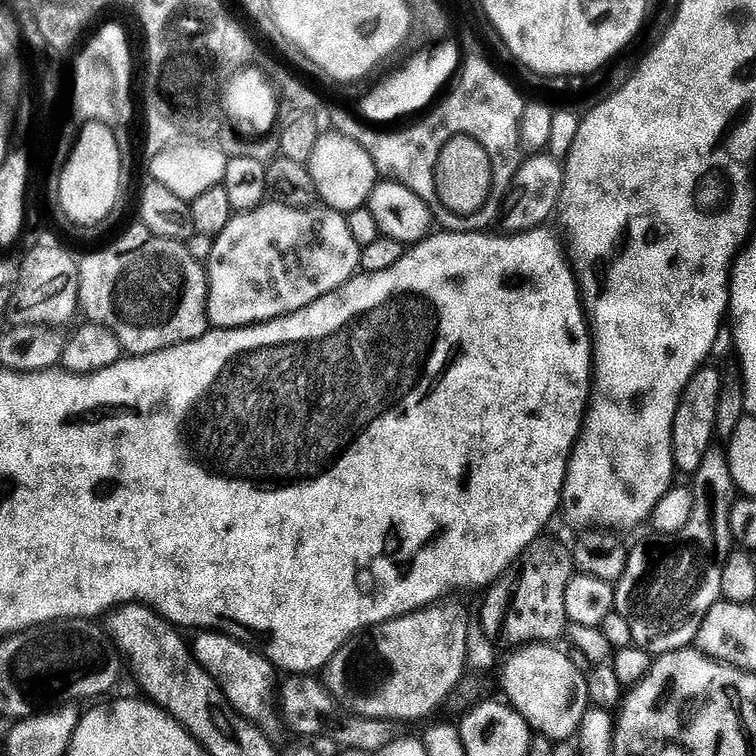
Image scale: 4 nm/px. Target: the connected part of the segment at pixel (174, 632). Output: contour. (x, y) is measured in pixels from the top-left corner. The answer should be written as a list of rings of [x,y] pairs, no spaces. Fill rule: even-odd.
[[[122,604],[107,617],[106,631],[126,657],[130,672],[136,675],[140,688],[156,707],[175,718],[199,744],[218,726],[235,714],[234,706],[224,697],[208,669],[192,655],[189,641],[184,641],[181,629],[158,615],[147,604]]]

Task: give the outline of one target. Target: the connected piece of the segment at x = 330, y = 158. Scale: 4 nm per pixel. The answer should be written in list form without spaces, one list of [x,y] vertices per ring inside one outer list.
[[[335,130],[321,134],[318,146],[314,146],[314,154],[308,159],[307,165],[317,197],[336,212],[347,214],[365,207],[378,183],[378,173],[370,154],[366,154],[366,150],[358,146],[358,142]]]

